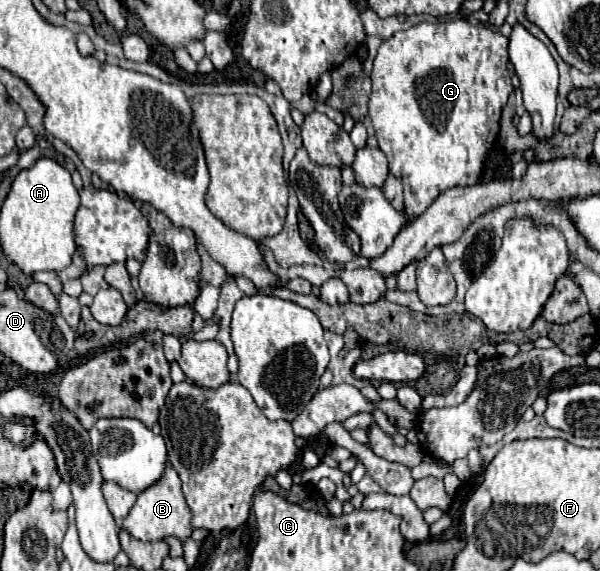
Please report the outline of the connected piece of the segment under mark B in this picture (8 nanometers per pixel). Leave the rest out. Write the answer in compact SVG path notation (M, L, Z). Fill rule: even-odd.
M172 467L166 469L166 473L162 475L162 479L156 485L148 487L146 491L142 491L138 495L136 505L130 509L130 513L122 521L122 529L126 529L132 537L136 537L140 541L160 541L170 535L180 541L186 541L190 537L190 533L192 533L190 509L186 505L184 493L182 493L182 481Z

